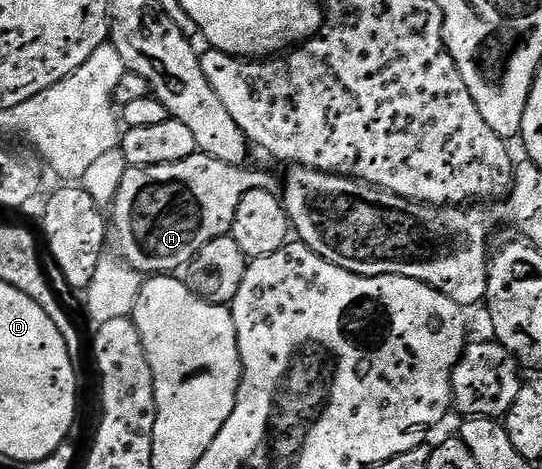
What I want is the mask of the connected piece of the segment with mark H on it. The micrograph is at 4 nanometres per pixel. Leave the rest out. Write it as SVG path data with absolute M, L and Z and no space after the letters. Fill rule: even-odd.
M199 152L174 164L128 166L125 171L120 174L116 198L110 203L110 234L113 239L116 237L115 253L145 276L168 276L183 271L194 256L210 244L210 240L231 235L238 200L242 200L242 196L246 196L246 192L255 186L274 195L279 195L282 190L279 177L276 179L272 174L260 174L255 178L244 166L231 166Z

